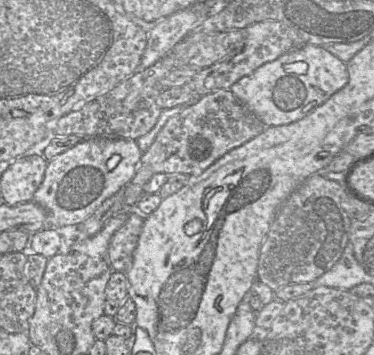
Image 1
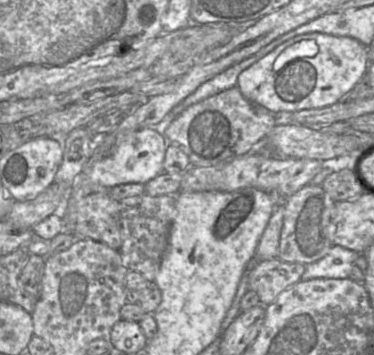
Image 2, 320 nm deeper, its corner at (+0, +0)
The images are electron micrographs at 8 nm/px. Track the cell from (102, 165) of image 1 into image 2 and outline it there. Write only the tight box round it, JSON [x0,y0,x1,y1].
[90,128,169,190]

